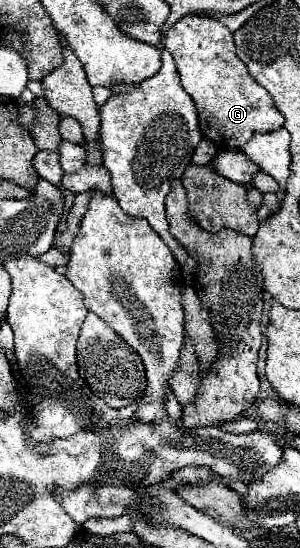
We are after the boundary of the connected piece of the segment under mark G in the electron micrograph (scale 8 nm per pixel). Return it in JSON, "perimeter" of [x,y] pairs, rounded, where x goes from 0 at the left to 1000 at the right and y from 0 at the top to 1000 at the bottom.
{"perimeter":[[[617,29],[610,36],[597,36],[590,44],[577,44],[563,51],[543,80],[583,106],[590,131],[603,139],[603,157],[650,182],[650,193],[663,201],[670,241],[697,255],[710,255],[730,270],[803,270],[850,241],[910,241],[943,230],[943,212],[917,197],[910,179],[897,175],[897,168],[877,164],[877,157],[863,157],[823,135],[823,120],[783,99],[777,62],[730,36],[690,33],[690,29]]]}

